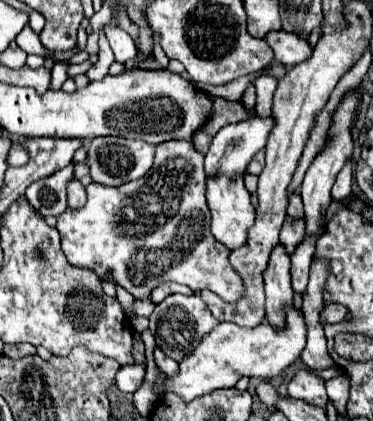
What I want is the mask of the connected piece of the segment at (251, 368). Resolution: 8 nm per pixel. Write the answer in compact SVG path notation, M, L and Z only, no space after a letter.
M287 308L287 328L275 332L267 322L255 328L241 328L231 322L221 322L213 332L205 334L199 346L179 362L179 372L167 376L163 382L165 392L173 392L185 402L213 392L217 388L233 388L243 376L247 378L273 378L289 364L293 364L305 348L305 320L303 312Z

